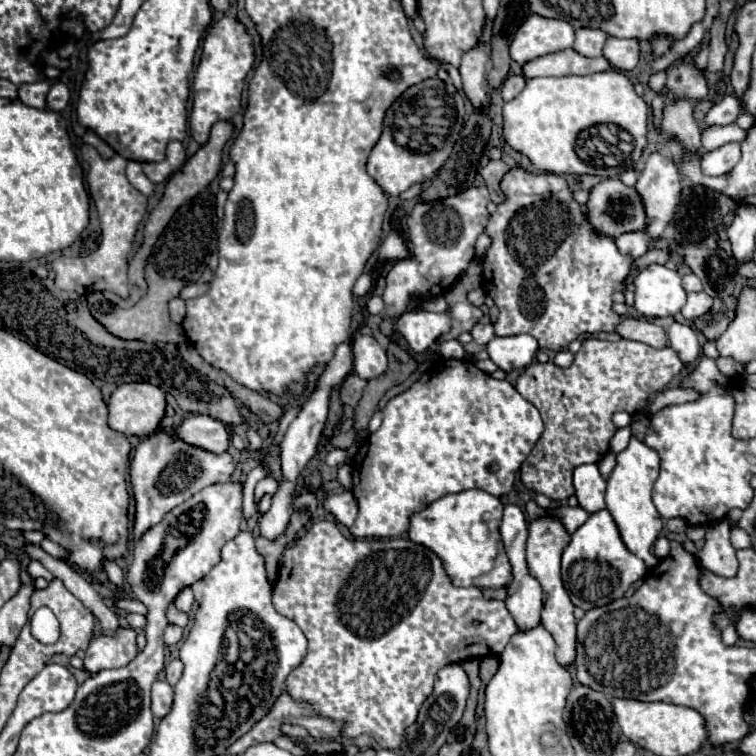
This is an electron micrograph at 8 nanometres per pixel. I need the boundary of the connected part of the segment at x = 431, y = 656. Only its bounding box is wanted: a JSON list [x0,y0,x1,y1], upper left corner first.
[273,521,517,749]

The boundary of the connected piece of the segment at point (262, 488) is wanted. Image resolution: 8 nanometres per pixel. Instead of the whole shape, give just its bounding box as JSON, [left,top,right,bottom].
[255,477,277,503]

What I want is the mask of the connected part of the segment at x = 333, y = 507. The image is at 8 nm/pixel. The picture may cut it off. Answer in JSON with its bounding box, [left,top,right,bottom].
[323,495,357,527]

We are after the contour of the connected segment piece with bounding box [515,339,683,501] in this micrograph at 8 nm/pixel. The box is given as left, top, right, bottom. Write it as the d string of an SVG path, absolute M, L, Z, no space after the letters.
M585 339L567 369L551 361L529 365L515 387L539 409L545 431L521 465L521 483L553 501L567 501L575 493L573 469L583 463L597 463L609 451L609 441L615 435L613 413L627 411L633 415L657 391L663 391L681 369L683 361L669 345L655 349L629 339Z

